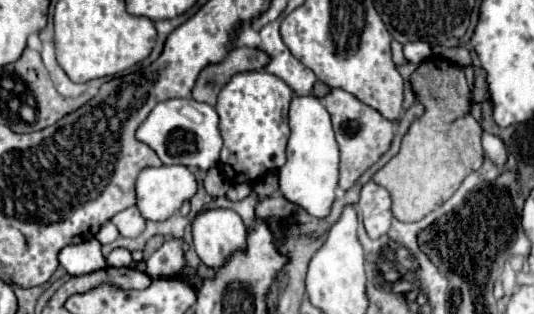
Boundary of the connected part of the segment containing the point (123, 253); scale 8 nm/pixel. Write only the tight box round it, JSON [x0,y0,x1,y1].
[107,248,131,266]

